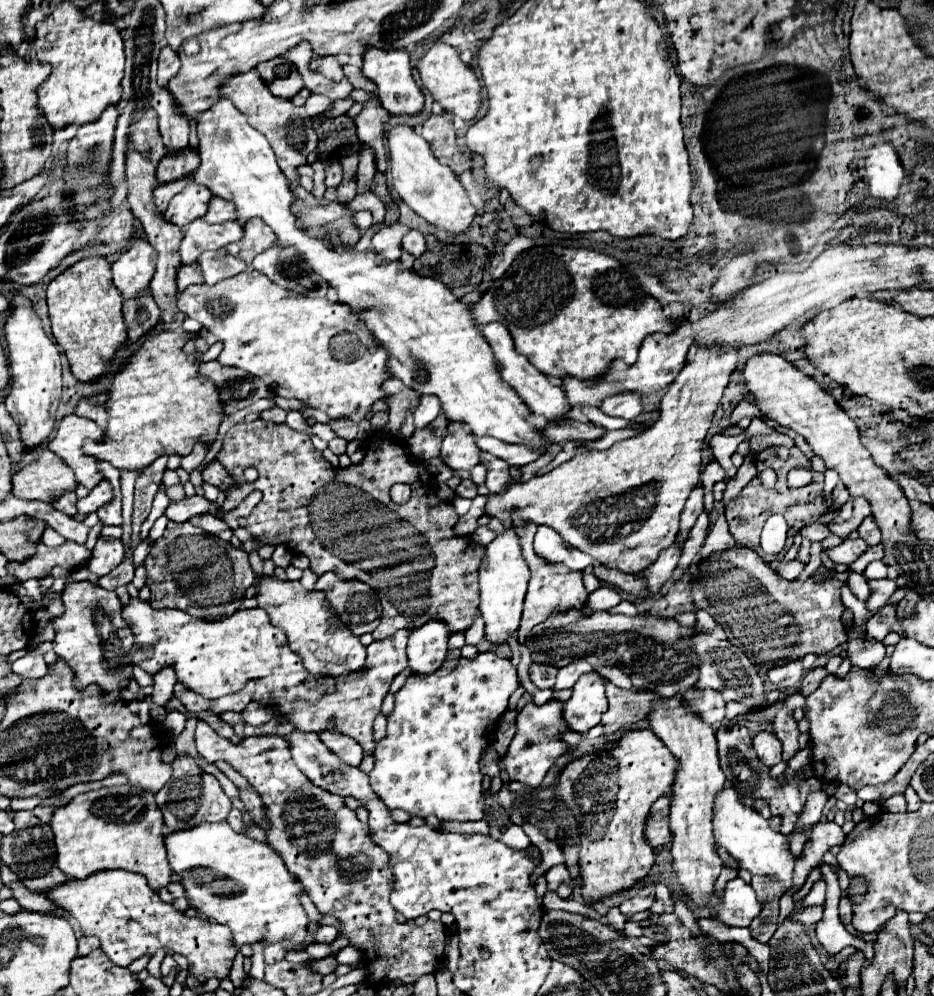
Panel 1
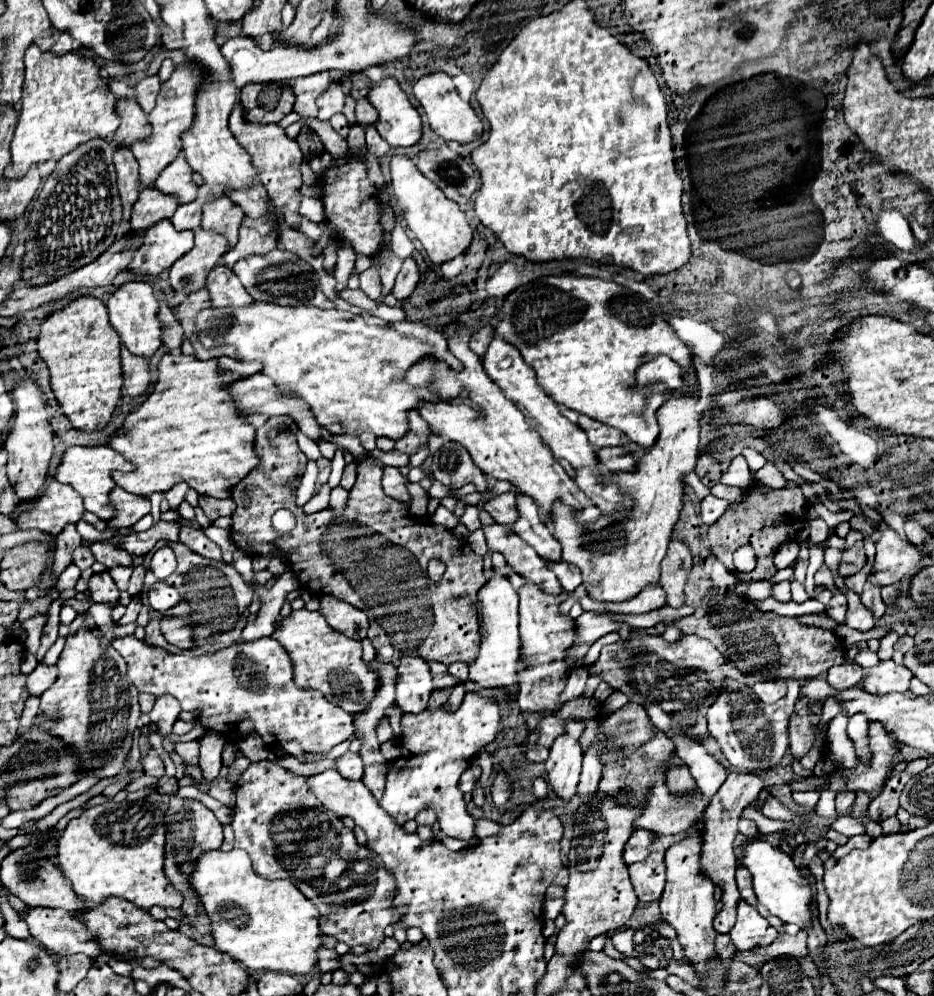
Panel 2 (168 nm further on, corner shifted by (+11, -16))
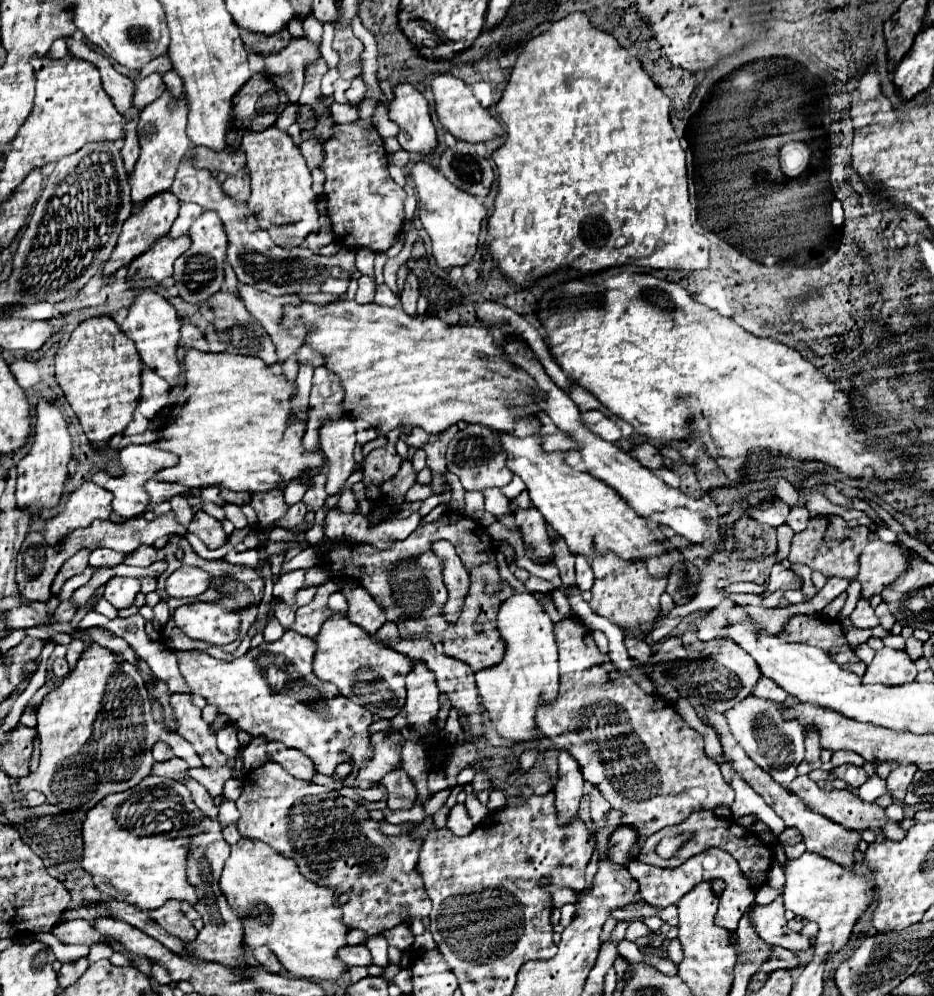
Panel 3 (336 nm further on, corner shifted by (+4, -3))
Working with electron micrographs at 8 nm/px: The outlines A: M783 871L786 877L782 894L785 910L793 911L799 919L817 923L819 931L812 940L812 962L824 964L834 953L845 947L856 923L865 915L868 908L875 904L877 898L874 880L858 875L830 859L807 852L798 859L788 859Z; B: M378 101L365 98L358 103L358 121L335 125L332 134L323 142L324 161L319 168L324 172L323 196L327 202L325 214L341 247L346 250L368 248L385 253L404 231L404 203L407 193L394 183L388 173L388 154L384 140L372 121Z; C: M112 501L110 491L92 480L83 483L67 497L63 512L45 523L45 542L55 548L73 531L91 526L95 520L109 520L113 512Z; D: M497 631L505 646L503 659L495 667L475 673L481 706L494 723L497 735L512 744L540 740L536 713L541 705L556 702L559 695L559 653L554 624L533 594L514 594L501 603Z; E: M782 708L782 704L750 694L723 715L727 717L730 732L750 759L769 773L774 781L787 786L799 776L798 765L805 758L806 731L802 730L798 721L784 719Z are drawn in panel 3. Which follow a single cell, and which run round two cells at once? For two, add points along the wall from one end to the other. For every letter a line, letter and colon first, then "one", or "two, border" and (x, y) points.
A: one
B: one
C: one
D: one
E: one

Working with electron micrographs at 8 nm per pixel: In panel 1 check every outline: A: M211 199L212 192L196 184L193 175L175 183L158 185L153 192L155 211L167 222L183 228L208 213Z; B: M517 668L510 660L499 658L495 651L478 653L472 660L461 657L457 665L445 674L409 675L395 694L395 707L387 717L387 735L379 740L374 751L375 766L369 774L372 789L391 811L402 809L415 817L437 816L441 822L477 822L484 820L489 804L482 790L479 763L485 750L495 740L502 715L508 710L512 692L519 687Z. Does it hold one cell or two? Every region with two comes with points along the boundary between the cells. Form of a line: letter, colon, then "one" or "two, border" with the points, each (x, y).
A: two, border (192, 181), (167, 204), (162, 212), (163, 214)
B: one

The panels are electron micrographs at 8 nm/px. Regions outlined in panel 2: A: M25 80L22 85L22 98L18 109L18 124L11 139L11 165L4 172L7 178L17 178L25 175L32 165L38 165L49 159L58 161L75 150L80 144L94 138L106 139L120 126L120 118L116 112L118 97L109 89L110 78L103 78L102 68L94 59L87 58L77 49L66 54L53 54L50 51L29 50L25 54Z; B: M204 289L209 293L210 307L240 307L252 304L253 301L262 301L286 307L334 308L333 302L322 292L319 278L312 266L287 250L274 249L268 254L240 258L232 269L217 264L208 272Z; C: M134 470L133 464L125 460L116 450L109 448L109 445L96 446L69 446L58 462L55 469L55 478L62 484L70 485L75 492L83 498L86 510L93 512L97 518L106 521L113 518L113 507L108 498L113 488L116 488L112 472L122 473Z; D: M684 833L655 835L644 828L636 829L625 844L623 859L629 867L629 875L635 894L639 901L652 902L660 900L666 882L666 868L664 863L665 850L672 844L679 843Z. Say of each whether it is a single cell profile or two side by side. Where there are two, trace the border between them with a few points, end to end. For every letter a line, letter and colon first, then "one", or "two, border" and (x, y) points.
A: one
B: two, border (232, 268), (241, 285), (253, 300)
C: one
D: two, border (656, 835), (649, 845), (648, 854), (640, 861), (628, 865)

